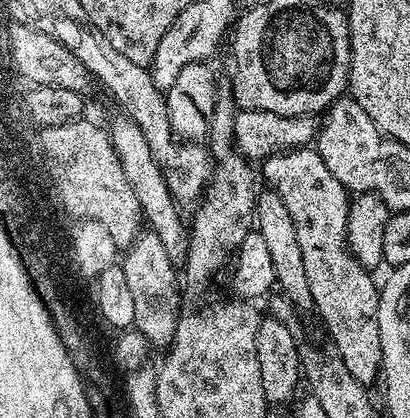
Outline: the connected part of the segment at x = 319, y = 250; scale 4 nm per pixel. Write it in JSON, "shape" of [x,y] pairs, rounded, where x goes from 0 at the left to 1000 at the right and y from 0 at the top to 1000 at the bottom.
{"shape":[[[766,349],[729,352],[720,361],[690,361],[639,383],[649,445],[673,457],[715,519],[715,550],[734,586],[734,617],[744,622],[744,656],[754,663],[754,701],[763,701],[763,744],[778,751],[793,789],[807,799],[805,828],[827,842],[841,883],[861,892],[873,916],[905,921],[922,909],[934,876],[929,844],[929,787],[924,785],[924,701],[920,677],[905,670],[907,651],[866,622],[856,593],[846,589],[846,522],[851,519],[851,459],[844,447],[802,414],[802,395],[783,378]]]}

